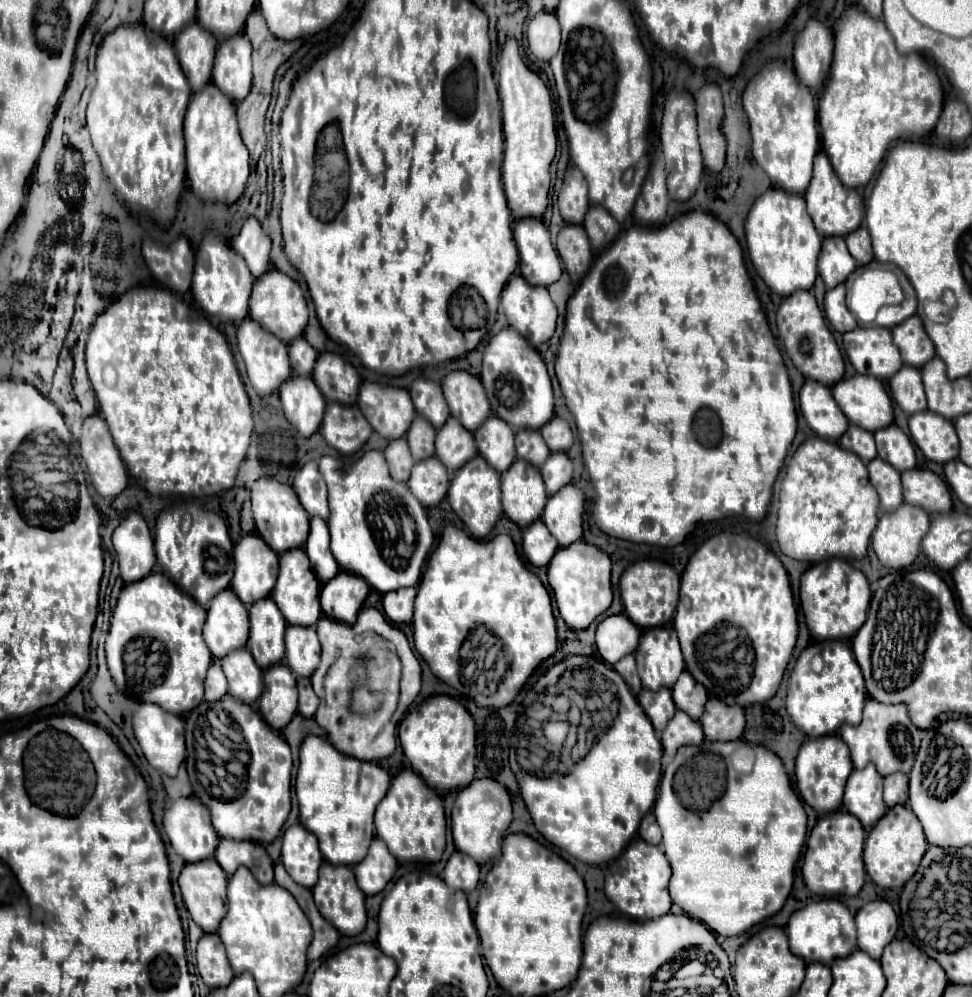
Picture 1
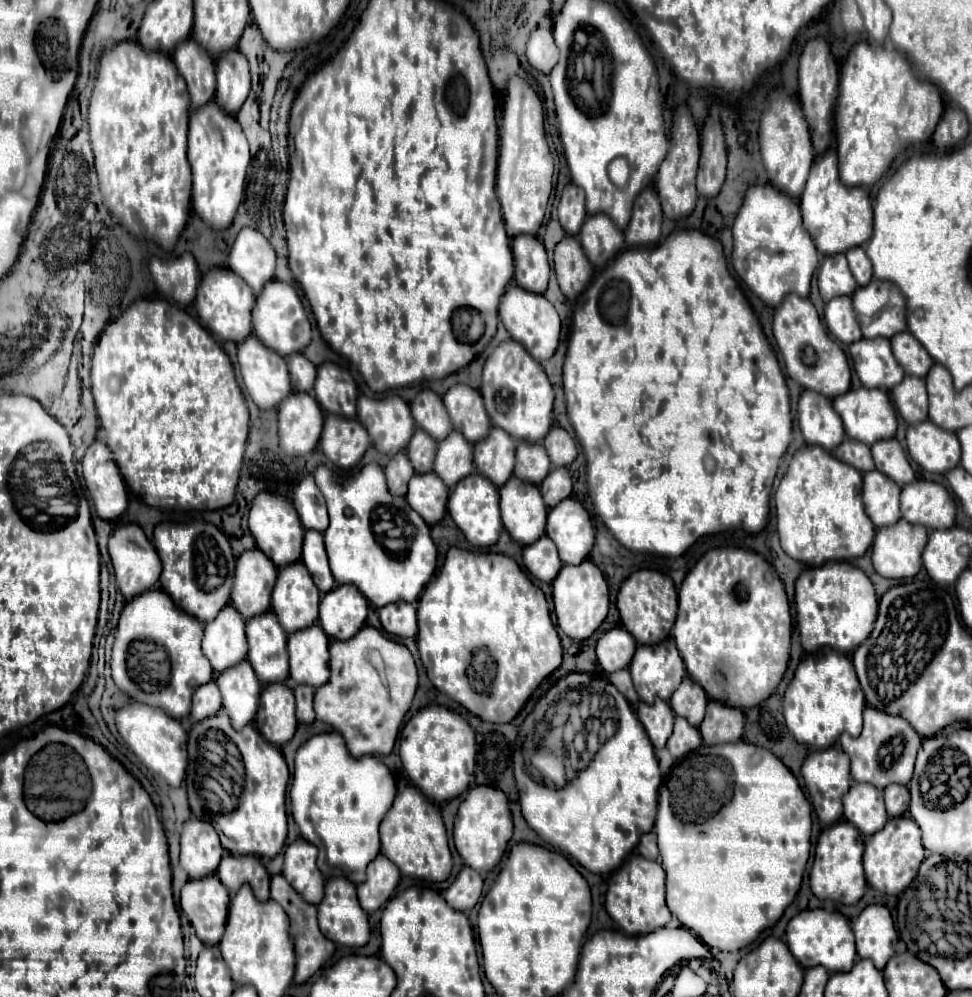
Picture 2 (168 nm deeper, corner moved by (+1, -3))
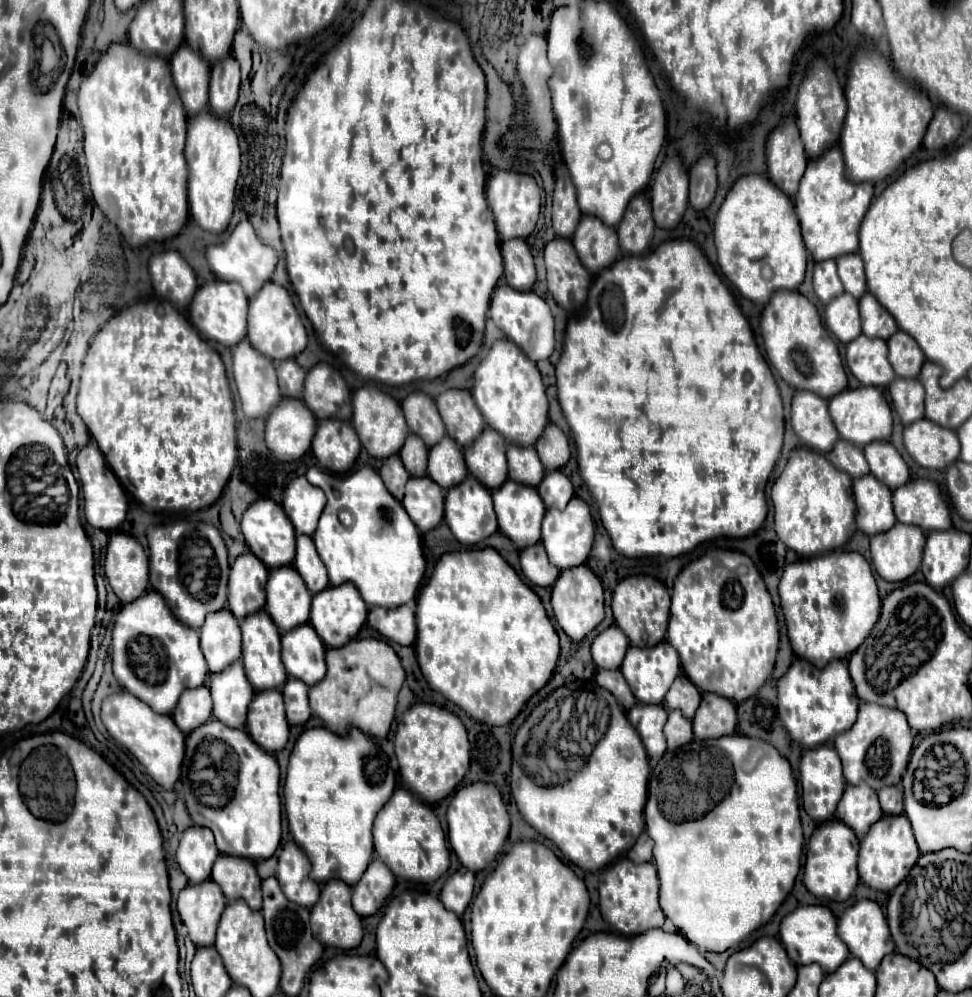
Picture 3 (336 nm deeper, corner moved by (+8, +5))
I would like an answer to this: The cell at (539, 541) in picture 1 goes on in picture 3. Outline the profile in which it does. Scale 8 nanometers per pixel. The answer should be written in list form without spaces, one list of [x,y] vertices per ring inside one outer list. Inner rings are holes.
[[[541,543],[529,545],[521,551],[521,569],[533,585],[541,587],[551,587],[559,575],[559,569],[547,559],[545,547]]]

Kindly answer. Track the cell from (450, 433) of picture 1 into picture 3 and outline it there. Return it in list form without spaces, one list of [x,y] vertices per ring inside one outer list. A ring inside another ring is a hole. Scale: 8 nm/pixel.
[[[445,435],[433,449],[429,449],[427,475],[437,481],[437,485],[449,489],[467,477],[463,451],[449,435]]]

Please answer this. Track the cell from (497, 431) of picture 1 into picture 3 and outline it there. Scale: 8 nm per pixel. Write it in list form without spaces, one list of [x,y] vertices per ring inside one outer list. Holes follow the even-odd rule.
[[[485,427],[481,437],[473,445],[465,447],[465,463],[473,477],[477,477],[487,489],[497,489],[507,479],[507,443],[501,433]]]

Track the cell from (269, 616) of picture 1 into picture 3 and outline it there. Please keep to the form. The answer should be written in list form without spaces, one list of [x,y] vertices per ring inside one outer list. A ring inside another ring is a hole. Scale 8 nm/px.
[[[265,609],[251,613],[249,617],[245,617],[241,621],[241,635],[243,635],[243,667],[245,673],[249,677],[249,683],[253,685],[255,691],[263,691],[263,689],[281,689],[287,673],[281,661],[281,633],[277,629],[277,625],[273,625],[273,619],[269,617],[269,613],[265,613]]]

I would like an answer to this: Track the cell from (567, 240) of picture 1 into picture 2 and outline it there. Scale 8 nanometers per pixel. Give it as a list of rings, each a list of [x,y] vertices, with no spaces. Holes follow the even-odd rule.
[[[564,237],[554,249],[554,271],[560,285],[560,291],[570,299],[576,297],[590,285],[594,267],[584,257],[580,241],[576,237]]]

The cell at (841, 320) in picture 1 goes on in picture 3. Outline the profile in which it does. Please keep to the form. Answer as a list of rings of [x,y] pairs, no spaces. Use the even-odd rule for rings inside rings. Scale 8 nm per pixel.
[[[843,293],[841,297],[835,297],[831,303],[827,303],[825,325],[843,343],[849,343],[857,335],[861,335],[857,299],[849,297],[849,293]]]

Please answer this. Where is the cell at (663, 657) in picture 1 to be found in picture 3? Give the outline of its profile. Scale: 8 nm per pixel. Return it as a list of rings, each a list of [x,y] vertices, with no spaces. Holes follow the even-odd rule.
[[[661,641],[655,647],[629,647],[623,665],[621,665],[621,673],[625,675],[633,695],[637,697],[639,703],[663,703],[665,693],[669,689],[669,685],[673,683],[673,679],[679,673],[679,653],[673,649],[671,643]]]

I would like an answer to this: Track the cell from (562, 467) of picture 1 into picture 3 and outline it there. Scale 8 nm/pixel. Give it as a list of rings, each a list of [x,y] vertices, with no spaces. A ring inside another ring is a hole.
[[[547,471],[543,481],[537,485],[537,491],[547,507],[563,509],[573,497],[573,485],[561,471]]]

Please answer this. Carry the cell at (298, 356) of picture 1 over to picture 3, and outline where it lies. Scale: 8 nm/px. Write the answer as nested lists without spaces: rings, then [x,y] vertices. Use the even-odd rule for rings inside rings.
[[[295,359],[293,361],[277,361],[277,377],[279,377],[283,397],[301,399],[305,369]]]

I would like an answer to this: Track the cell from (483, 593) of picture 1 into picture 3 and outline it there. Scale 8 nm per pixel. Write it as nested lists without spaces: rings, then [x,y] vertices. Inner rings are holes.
[[[493,547],[445,553],[417,595],[415,619],[415,653],[429,687],[487,725],[507,725],[515,719],[527,699],[549,681],[559,659],[559,637],[541,599]]]

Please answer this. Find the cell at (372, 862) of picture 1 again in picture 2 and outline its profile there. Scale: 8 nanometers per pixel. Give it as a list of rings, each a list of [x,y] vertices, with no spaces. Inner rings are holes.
[[[380,853],[376,861],[368,865],[368,879],[358,885],[360,907],[366,913],[374,913],[376,909],[380,909],[394,893],[398,881],[400,871],[396,869],[396,865],[392,865],[392,861],[388,861],[388,857]]]

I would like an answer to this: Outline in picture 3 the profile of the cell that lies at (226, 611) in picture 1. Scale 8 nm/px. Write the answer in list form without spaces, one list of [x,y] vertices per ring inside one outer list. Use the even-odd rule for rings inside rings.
[[[229,609],[209,613],[199,629],[201,651],[211,673],[223,671],[241,657],[241,631]]]

